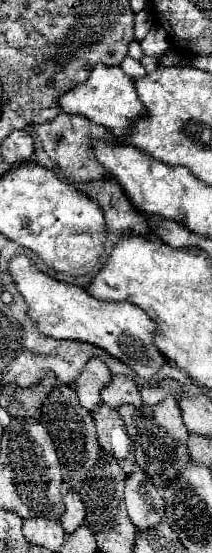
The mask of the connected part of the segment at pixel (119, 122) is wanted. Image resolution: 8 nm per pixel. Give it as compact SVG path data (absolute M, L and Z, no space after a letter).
M95 66L95 70L89 76L89 82L79 84L73 90L69 90L67 94L63 94L63 98L59 98L59 104L61 104L63 112L83 114L89 120L93 120L95 124L109 128L117 138L121 138L123 134L127 136L133 130L131 122L137 118L143 118L143 114L145 114L145 106L141 104L141 100L137 96L135 82L119 66L117 68Z

